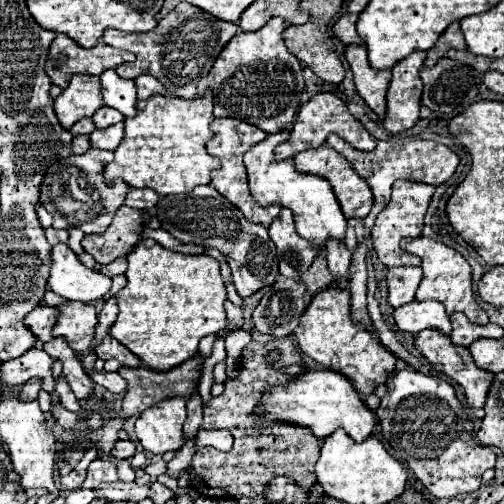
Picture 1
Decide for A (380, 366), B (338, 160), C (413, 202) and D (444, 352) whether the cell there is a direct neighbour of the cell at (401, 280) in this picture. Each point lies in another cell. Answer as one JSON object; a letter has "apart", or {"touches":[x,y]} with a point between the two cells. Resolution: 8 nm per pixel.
{"A":"apart","B":"apart","C":{"touches":[404,265]},"D":"apart"}

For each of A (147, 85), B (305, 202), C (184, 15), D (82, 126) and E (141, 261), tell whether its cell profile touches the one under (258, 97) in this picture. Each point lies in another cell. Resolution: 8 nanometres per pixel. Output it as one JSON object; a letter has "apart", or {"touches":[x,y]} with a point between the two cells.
{"A":"apart","B":{"touches":[279,131]},"C":{"touches":[219,54]},"D":"apart","E":"apart"}

